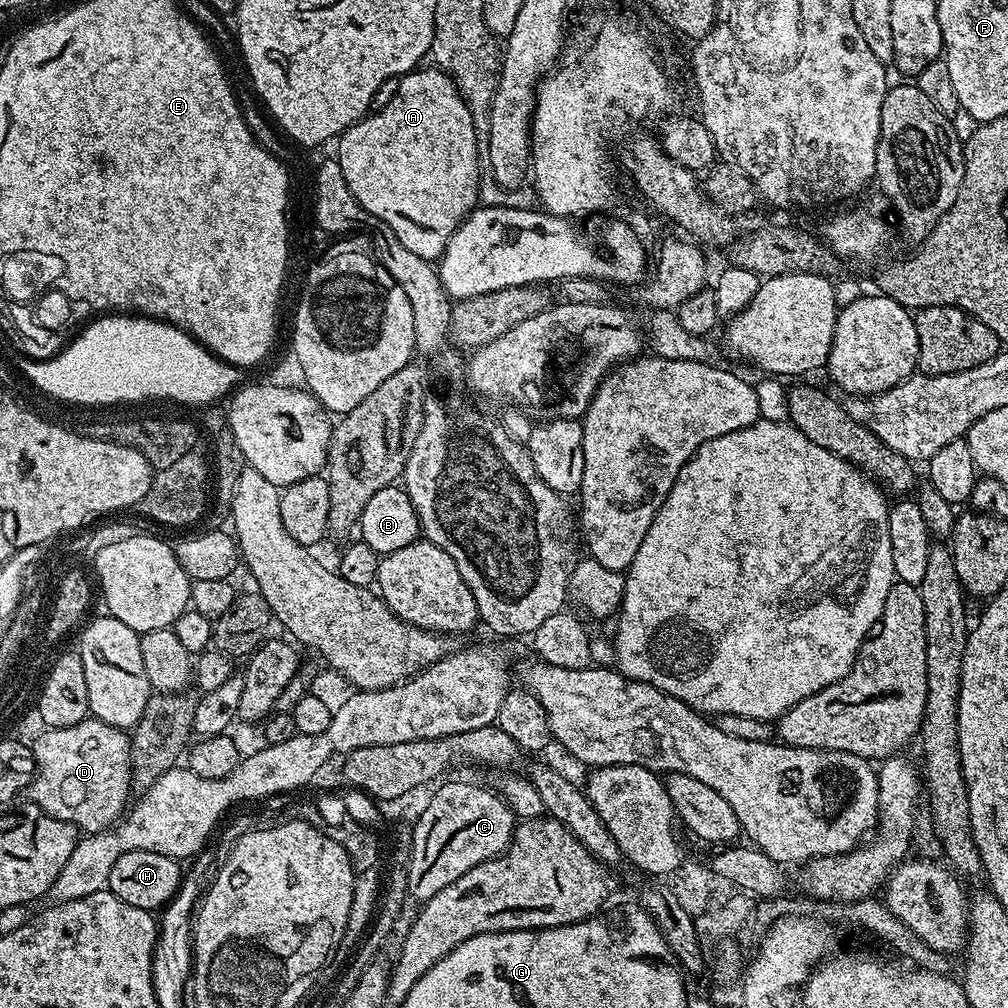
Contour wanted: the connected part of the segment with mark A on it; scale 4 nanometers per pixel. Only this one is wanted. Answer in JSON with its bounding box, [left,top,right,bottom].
[338,66,482,261]

